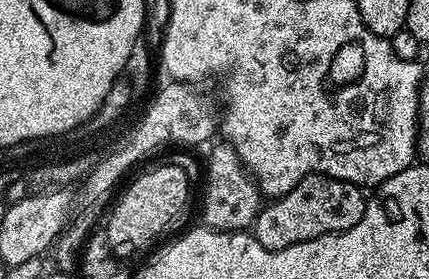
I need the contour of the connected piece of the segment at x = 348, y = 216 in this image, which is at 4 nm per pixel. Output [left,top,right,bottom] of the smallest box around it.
[250,173,366,251]

